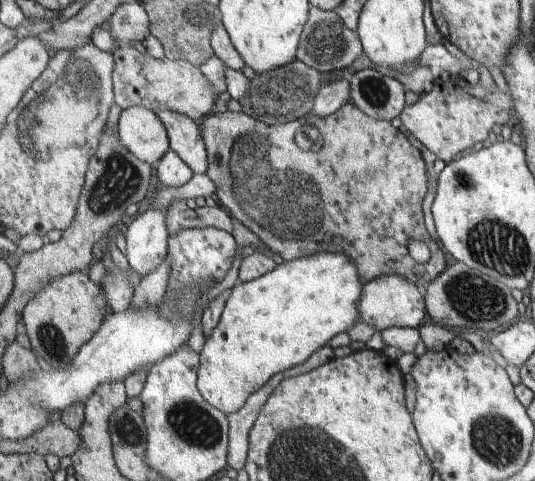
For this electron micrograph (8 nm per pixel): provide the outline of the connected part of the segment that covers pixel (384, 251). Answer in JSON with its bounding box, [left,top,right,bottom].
[202,102,447,288]

